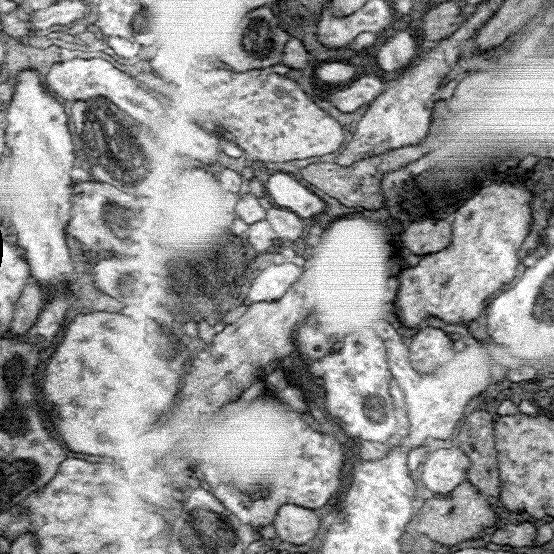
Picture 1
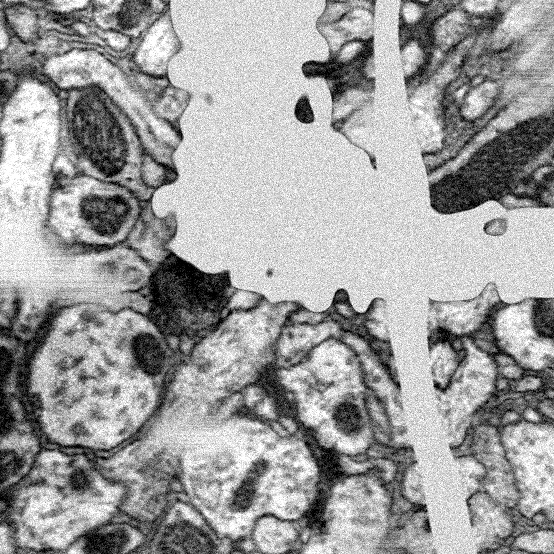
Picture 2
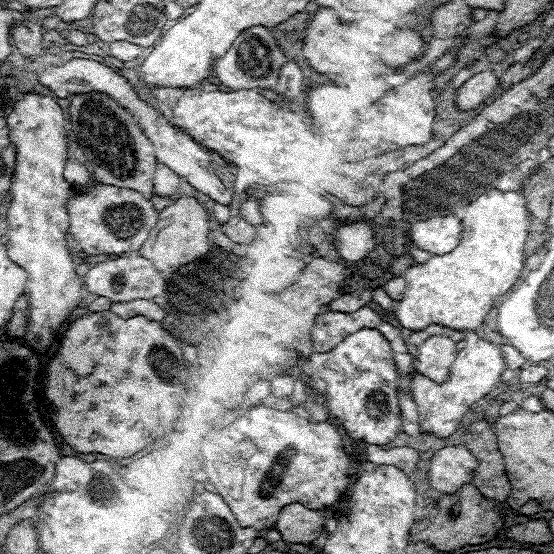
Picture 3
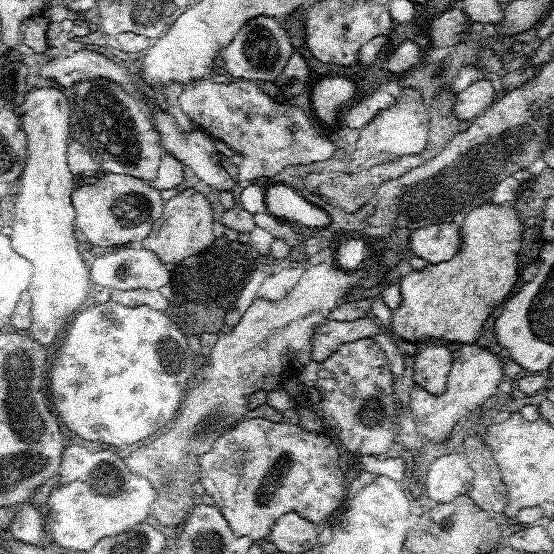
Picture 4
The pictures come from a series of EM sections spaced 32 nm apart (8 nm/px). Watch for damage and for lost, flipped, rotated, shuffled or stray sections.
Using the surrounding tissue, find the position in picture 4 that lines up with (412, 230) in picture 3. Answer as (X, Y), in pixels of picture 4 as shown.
(407, 240)

